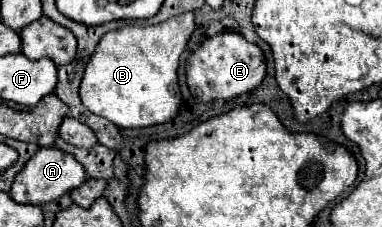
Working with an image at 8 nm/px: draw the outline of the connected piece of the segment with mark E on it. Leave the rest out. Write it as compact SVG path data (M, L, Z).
M223 31L215 37L209 37L187 59L187 85L191 95L201 103L209 103L215 99L231 101L237 99L239 95L251 93L261 85L265 73L267 73L267 65L263 51L235 31Z

